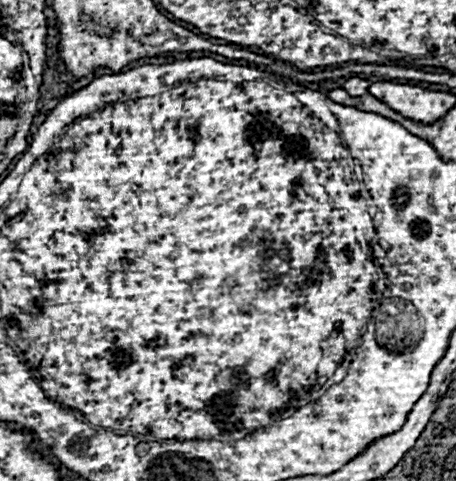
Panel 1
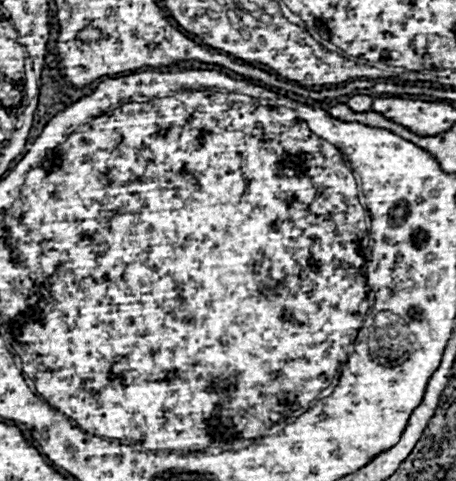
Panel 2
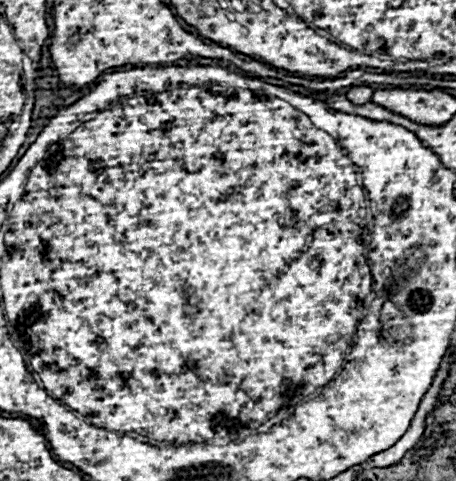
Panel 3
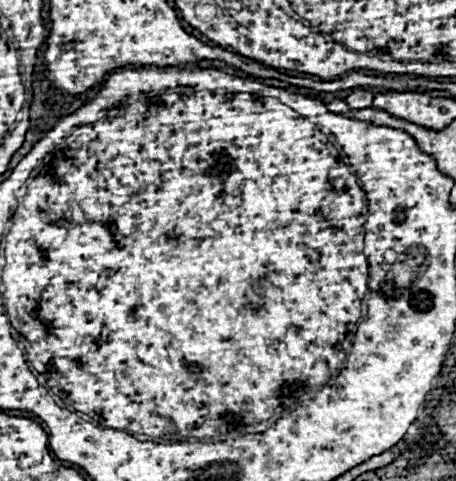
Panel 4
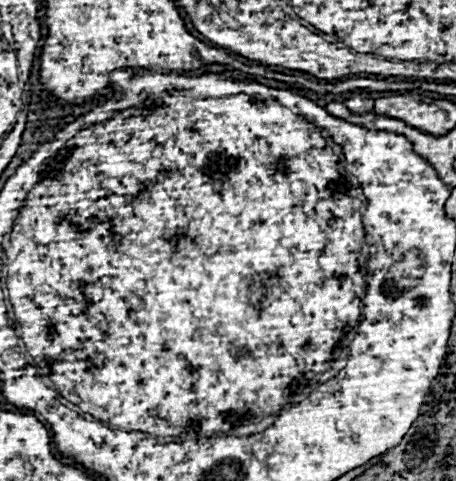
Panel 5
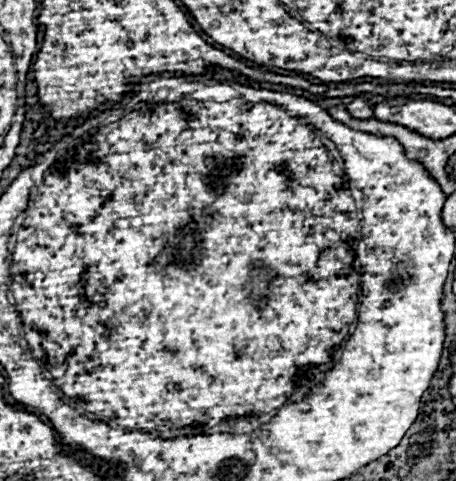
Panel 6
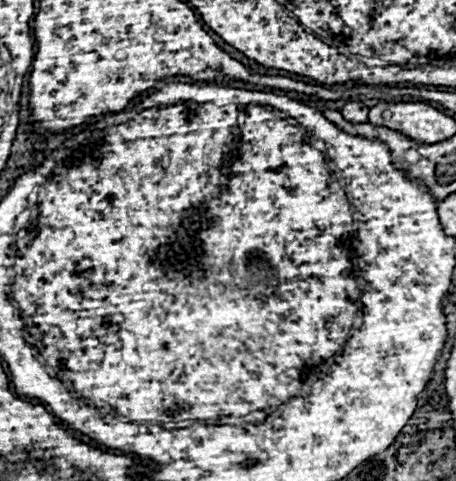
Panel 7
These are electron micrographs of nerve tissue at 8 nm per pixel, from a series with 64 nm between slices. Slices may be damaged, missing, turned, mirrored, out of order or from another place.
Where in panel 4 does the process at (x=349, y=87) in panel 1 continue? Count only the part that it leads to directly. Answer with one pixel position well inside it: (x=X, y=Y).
(x=360, y=100)

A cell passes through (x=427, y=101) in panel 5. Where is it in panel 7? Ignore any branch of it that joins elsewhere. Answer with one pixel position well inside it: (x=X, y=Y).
(x=418, y=121)

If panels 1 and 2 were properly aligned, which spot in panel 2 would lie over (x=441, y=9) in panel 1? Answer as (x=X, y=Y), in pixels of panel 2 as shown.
(x=444, y=23)

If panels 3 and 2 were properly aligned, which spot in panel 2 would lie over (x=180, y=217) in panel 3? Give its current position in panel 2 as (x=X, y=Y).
(x=178, y=224)

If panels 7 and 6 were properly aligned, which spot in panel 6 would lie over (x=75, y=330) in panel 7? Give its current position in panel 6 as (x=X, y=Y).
(x=75, y=332)

